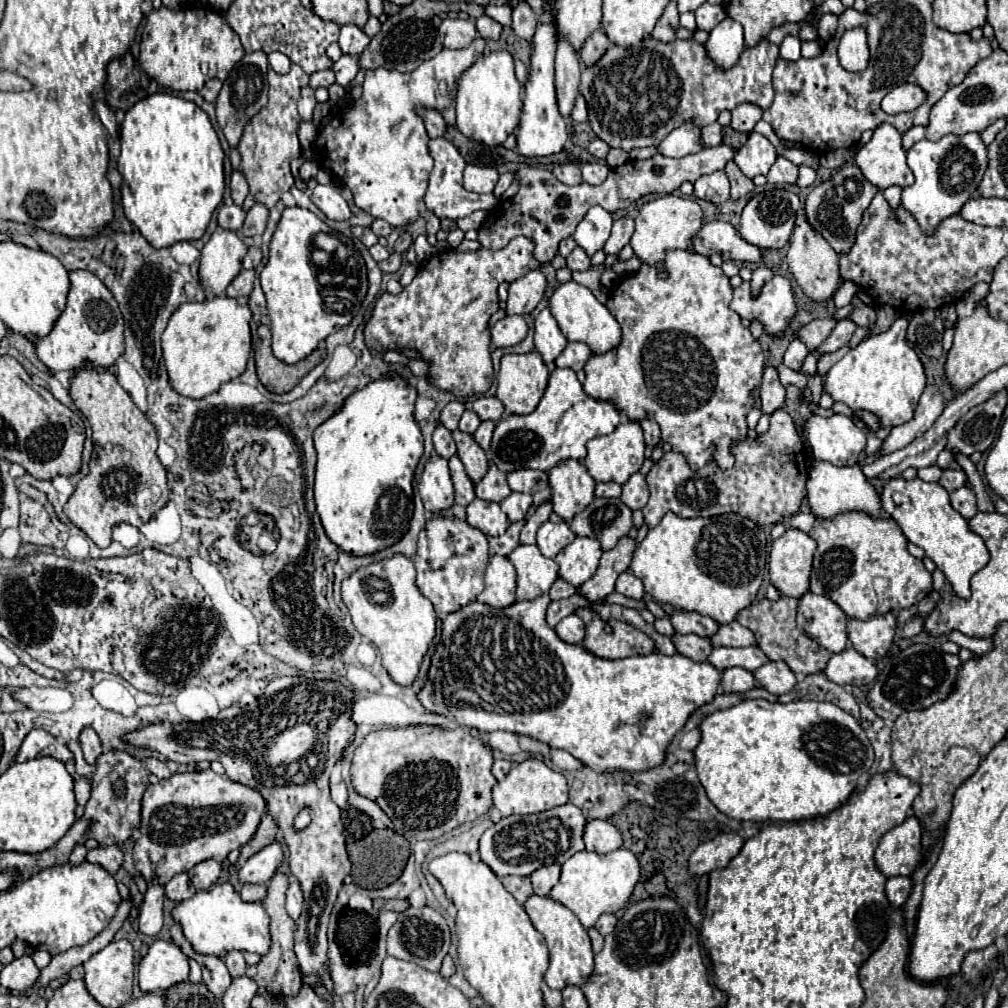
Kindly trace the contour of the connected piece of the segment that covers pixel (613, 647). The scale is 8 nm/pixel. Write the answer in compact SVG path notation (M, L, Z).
M578 609L576 615L586 625L586 651L600 659L622 659L656 651L654 641L646 633L624 621L608 621L612 627L612 635L608 635L604 631L604 621L594 611Z

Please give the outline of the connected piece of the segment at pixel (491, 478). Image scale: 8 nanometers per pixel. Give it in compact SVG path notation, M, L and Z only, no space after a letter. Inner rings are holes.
M490 463L488 473L484 475L484 479L476 485L476 497L484 499L484 501L496 501L500 503L502 499L506 499L510 495L510 487L506 483L506 475L494 465Z

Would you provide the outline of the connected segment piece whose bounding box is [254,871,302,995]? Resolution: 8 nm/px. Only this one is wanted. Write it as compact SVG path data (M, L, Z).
M276 871L276 875L270 879L270 885L266 889L266 897L262 899L262 907L270 915L270 933L272 933L272 947L270 951L260 959L258 963L258 973L256 973L256 983L258 983L258 993L260 995L296 995L298 989L302 987L302 975L298 967L298 959L294 955L294 931L296 923L288 917L284 909L284 895L288 889L288 877L282 871Z

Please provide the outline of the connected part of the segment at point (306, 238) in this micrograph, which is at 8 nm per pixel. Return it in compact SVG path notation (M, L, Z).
M302 207L282 211L260 283L268 303L268 317L274 323L272 351L284 363L302 361L330 333L348 325L360 311L368 289L366 265L352 239L330 229Z

